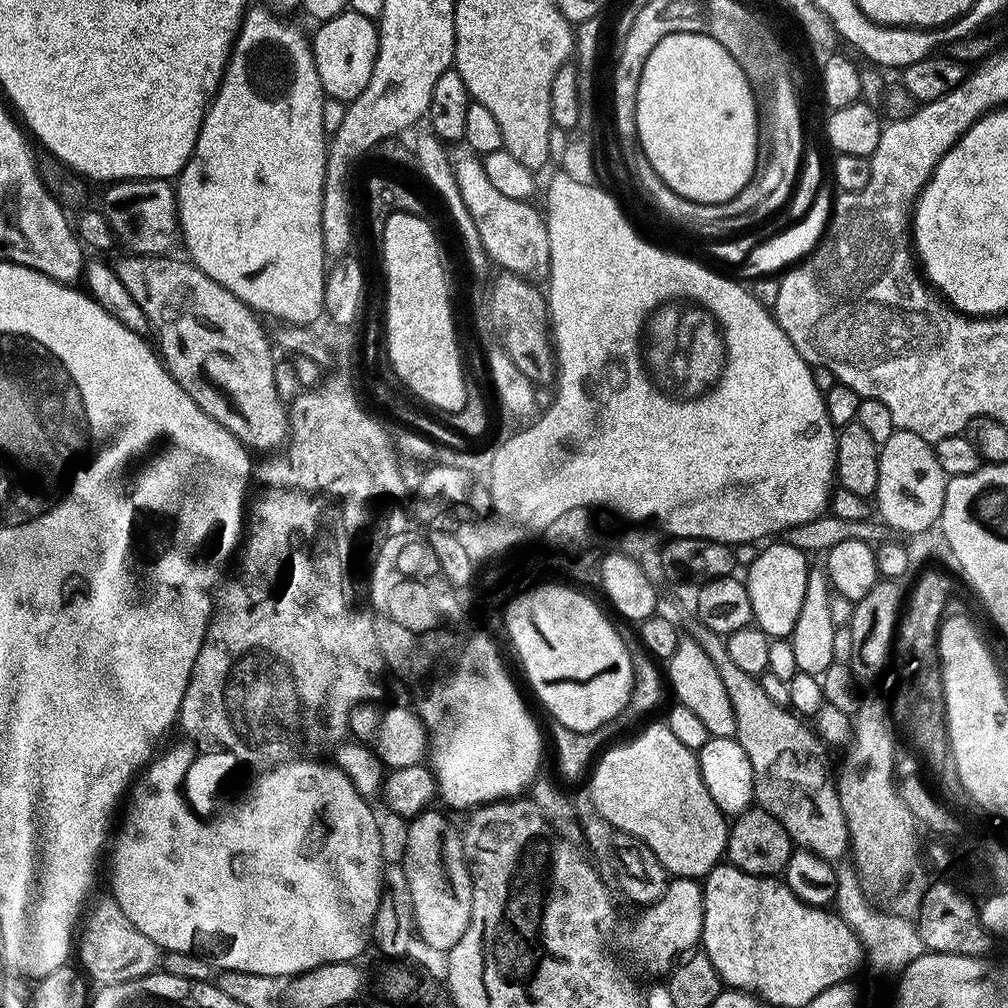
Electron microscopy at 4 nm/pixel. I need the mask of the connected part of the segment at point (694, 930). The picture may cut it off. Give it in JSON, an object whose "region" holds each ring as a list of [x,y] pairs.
{"region":[[[676,878],[657,901],[647,905],[636,920],[632,948],[648,972],[671,972],[676,961],[693,951],[704,935],[704,889],[696,878]]]}

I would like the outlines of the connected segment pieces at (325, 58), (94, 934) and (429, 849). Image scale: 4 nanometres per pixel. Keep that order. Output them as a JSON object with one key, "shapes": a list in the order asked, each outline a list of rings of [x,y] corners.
{"shapes":[[[[345,10],[334,18],[323,21],[317,28],[320,29],[316,33],[313,31],[310,39],[314,54],[314,66],[318,70],[318,78],[324,87],[324,95],[331,99],[333,96],[336,100],[351,102],[354,98],[358,98],[358,94],[362,94],[362,90],[366,90],[366,86],[370,82],[370,74],[374,74],[374,62],[380,45],[377,21],[371,16],[363,16],[357,12]]],[[[107,899],[98,901],[96,909],[87,913],[86,923],[78,936],[78,956],[80,952],[83,975],[92,984],[96,983],[97,989],[141,980],[161,967],[161,948],[153,940],[146,938],[146,934],[142,934],[142,930],[138,930],[138,926],[134,926],[130,918],[126,918],[116,899]]],[[[429,810],[411,821],[406,871],[414,898],[419,939],[425,940],[434,951],[447,954],[458,938],[466,934],[466,926],[470,926],[474,868],[459,830],[436,811]]]]}

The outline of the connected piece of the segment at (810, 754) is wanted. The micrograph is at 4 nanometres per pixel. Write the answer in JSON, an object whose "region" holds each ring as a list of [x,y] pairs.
{"region":[[[697,624],[690,632],[691,639],[702,646],[714,663],[715,670],[721,676],[722,684],[729,695],[731,710],[734,714],[735,734],[733,738],[745,753],[753,782],[753,801],[757,807],[771,816],[777,823],[788,842],[801,851],[813,853],[825,861],[834,862],[841,859],[847,851],[848,827],[844,824],[835,795],[831,792],[829,783],[826,784],[826,774],[814,754],[812,738],[802,726],[803,721],[787,707],[782,707],[765,693],[759,679],[741,670],[730,654],[728,654],[725,639],[716,631],[710,630],[703,624]]]}

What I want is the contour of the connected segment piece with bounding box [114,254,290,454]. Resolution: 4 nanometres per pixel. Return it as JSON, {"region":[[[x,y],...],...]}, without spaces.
{"region":[[[124,254],[121,257],[121,260],[115,261],[114,264],[118,278],[122,278],[122,286],[126,286],[126,290],[130,290],[130,294],[134,297],[134,302],[138,302],[138,306],[142,306],[142,314],[146,314],[151,335],[156,335],[154,344],[158,349],[158,355],[164,367],[171,374],[172,380],[178,382],[178,386],[182,386],[182,390],[186,390],[186,394],[190,394],[190,398],[194,398],[194,402],[198,407],[210,418],[214,418],[214,422],[226,426],[226,430],[230,430],[230,434],[234,434],[234,438],[238,438],[244,443],[245,448],[249,450],[257,448],[258,451],[264,452],[260,454],[268,454],[273,450],[283,449],[290,436],[288,430],[288,408],[285,400],[278,394],[278,386],[274,386],[274,370],[278,366],[278,360],[272,357],[274,345],[266,328],[264,332],[263,326],[260,325],[262,323],[261,317],[253,312],[251,308],[245,306],[238,298],[234,298],[234,294],[230,294],[230,290],[226,290],[226,286],[218,286],[218,282],[214,282],[214,278],[206,278],[206,274],[202,274],[202,270],[198,270],[196,265],[187,258],[175,260],[175,255],[172,254],[162,256]]]}

